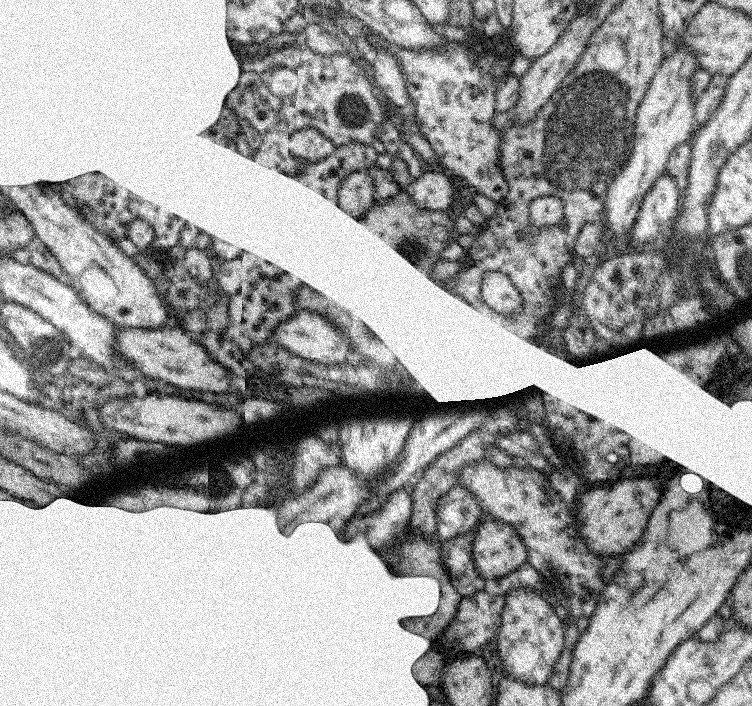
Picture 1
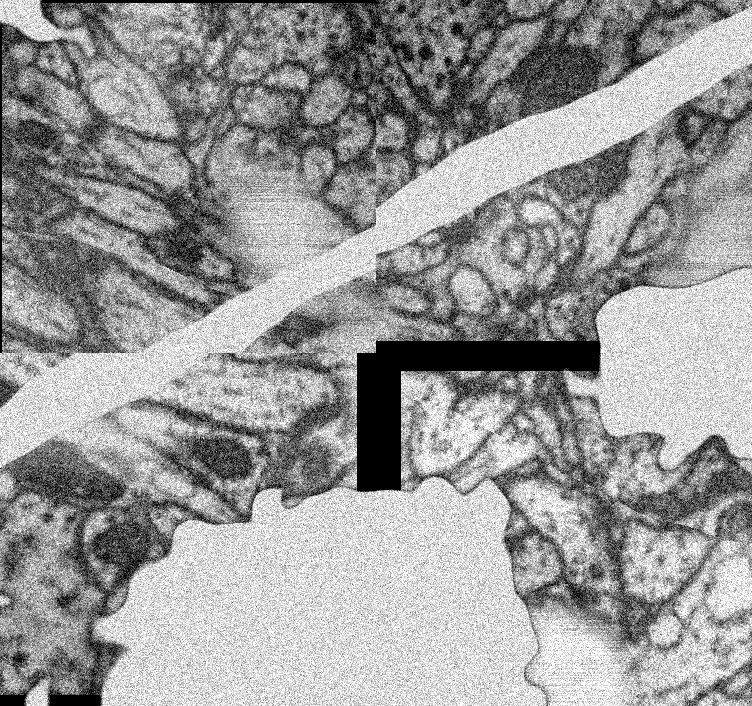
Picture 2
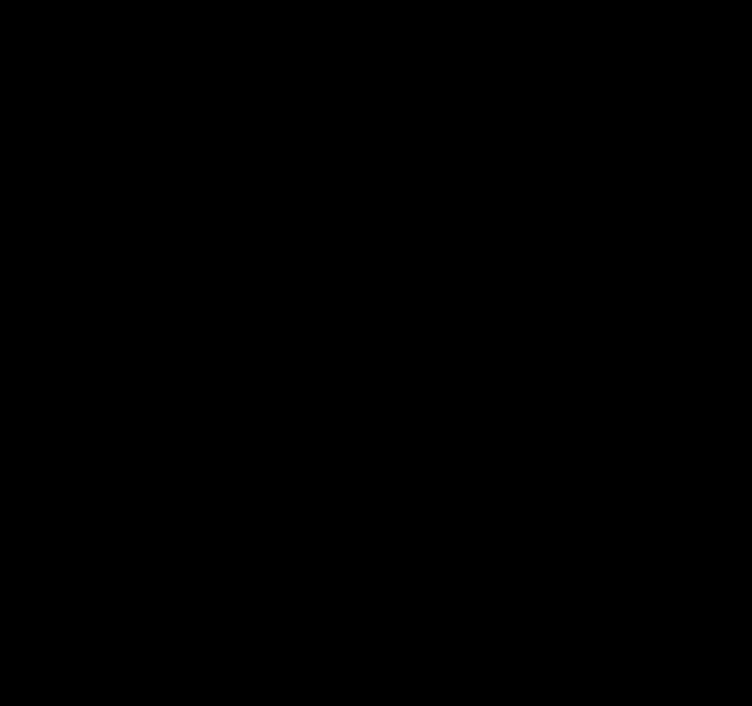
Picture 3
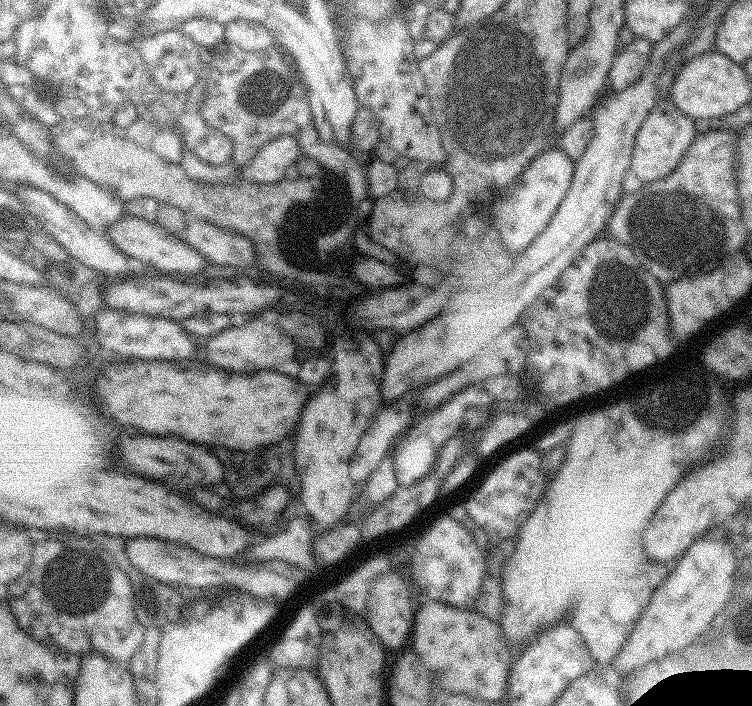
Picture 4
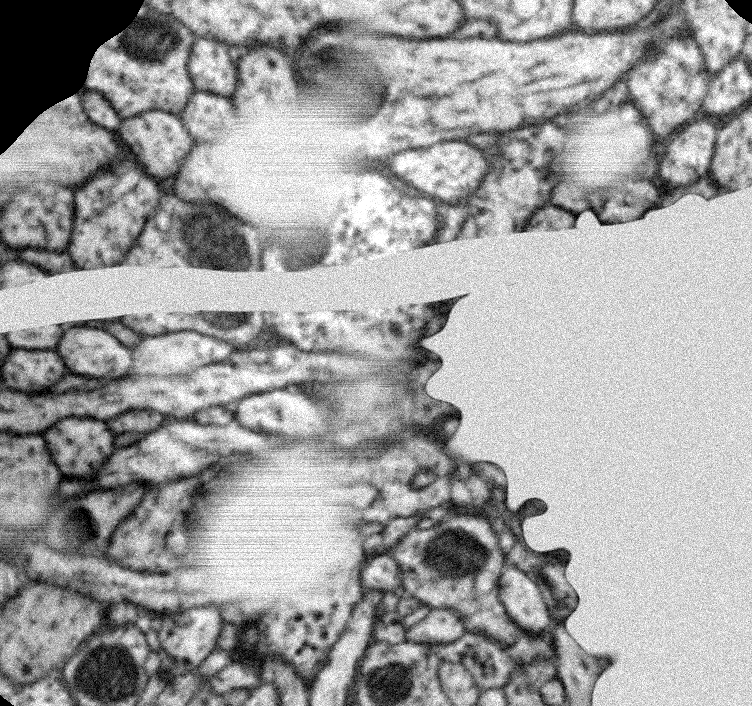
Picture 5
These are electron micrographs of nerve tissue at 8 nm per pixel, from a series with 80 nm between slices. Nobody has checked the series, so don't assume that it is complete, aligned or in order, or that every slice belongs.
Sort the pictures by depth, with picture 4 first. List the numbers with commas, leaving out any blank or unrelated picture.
4, 5, 1, 2

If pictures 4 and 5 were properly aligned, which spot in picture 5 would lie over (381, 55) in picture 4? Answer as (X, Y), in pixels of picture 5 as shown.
(304, 612)

